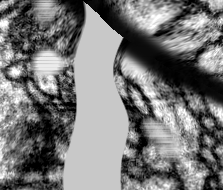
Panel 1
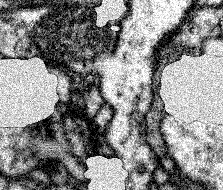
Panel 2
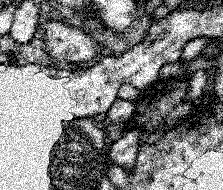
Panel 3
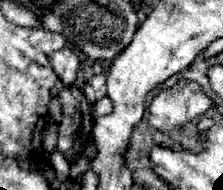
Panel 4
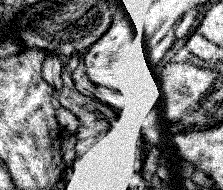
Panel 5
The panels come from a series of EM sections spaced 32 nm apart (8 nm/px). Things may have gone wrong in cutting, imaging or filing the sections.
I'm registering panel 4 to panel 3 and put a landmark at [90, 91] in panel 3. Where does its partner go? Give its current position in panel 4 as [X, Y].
[130, 83]

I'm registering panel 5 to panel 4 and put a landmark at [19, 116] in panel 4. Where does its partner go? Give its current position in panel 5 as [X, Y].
[34, 144]

